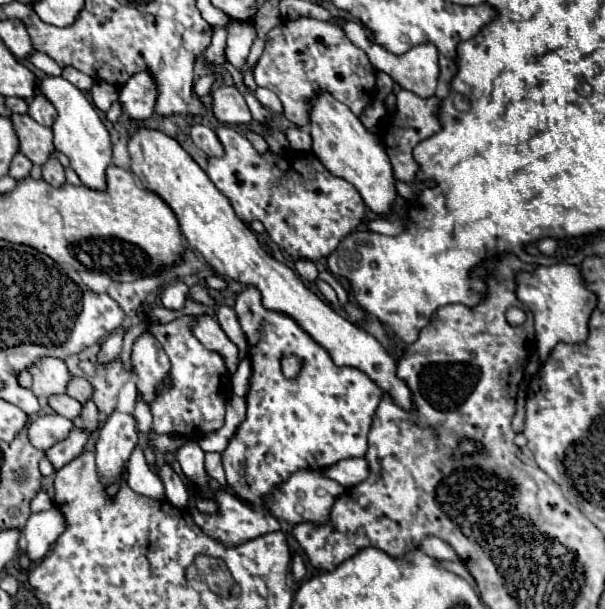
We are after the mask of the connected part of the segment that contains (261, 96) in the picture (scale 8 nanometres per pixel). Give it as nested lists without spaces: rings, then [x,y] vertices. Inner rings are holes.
[[[257,87],[257,89],[255,89],[255,97],[257,97],[259,103],[261,103],[263,107],[267,107],[269,111],[273,111],[273,113],[283,113],[281,101],[277,99],[277,95],[273,95],[273,91],[263,89],[263,87]]]

